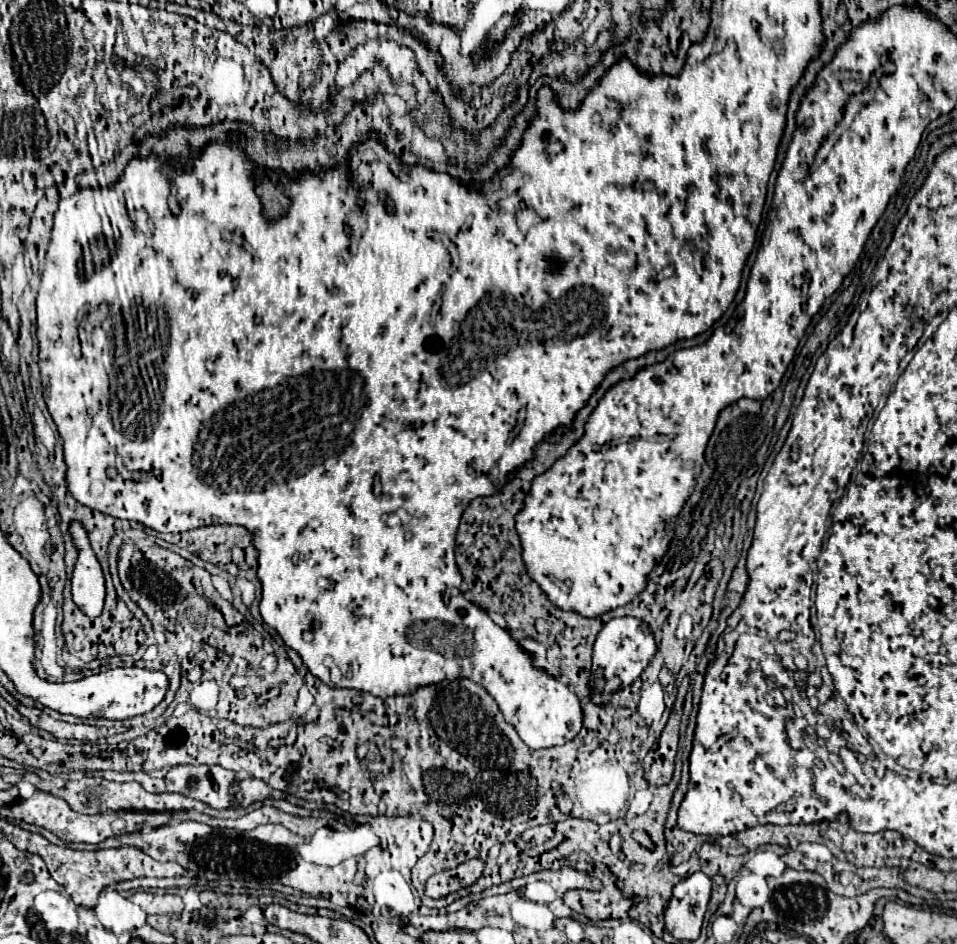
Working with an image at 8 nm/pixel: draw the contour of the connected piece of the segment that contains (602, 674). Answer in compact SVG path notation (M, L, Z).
M616 617L610 619L602 631L596 637L594 651L592 651L592 677L590 677L590 701L598 707L604 707L610 703L612 695L630 687L640 673L648 667L648 663L654 659L658 647L654 641L654 635L648 627L638 617Z

